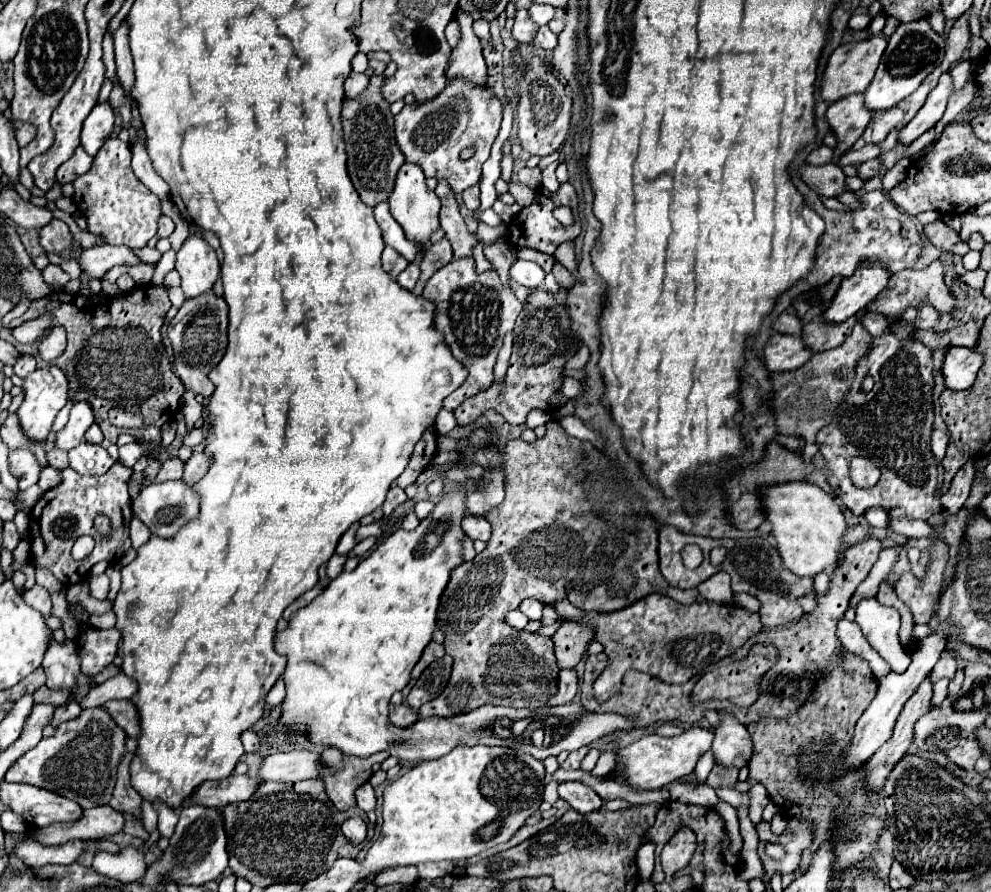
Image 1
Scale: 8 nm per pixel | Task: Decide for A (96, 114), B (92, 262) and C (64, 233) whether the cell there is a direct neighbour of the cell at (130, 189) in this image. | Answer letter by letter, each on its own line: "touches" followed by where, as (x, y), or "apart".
A: touches (100, 146)
B: touches (121, 244)
C: apart

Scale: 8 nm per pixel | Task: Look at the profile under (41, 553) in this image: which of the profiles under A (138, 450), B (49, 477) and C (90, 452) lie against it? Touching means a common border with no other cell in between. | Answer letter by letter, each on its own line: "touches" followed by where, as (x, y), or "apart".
A: touches (124, 463)
B: touches (55, 485)
C: touches (88, 474)

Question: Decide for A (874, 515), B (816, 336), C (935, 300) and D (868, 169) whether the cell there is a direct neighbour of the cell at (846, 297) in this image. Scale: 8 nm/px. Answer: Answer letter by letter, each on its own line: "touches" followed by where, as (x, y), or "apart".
A: apart
B: touches (839, 321)
C: touches (885, 289)
D: apart

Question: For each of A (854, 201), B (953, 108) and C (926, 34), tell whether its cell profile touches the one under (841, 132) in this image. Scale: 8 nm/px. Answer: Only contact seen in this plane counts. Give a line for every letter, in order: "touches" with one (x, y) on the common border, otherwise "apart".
A: apart
B: apart
C: touches (865, 104)

